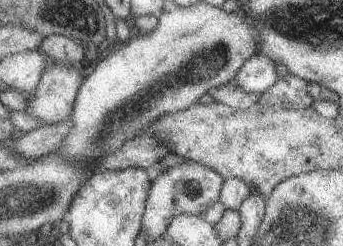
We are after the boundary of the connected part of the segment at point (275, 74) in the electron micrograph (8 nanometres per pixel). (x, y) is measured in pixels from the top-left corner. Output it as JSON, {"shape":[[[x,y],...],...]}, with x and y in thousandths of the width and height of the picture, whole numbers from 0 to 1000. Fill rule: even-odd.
{"shape":[[[755,220],[714,252],[685,325],[691,362],[764,386],[813,329],[813,289],[790,236]]]}

